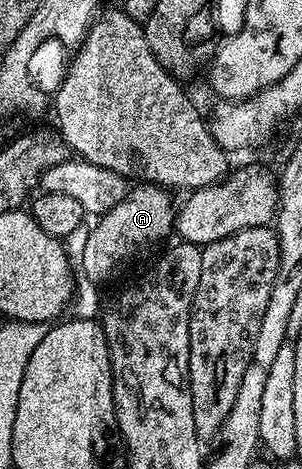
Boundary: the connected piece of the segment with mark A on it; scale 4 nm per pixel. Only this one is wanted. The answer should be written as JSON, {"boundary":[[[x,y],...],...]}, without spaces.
{"boundary":[[[146,183],[135,188],[121,199],[121,203],[98,218],[99,225],[90,226],[81,258],[82,276],[95,285],[102,286],[103,281],[109,280],[134,255],[135,249],[155,245],[162,237],[172,236],[177,209],[174,204],[171,206],[171,201],[167,198],[168,190]]]}

